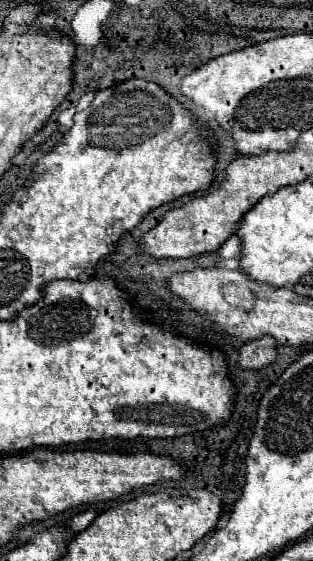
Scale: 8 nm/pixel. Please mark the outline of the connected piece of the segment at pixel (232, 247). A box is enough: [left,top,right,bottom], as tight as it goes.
[218,234,242,260]

